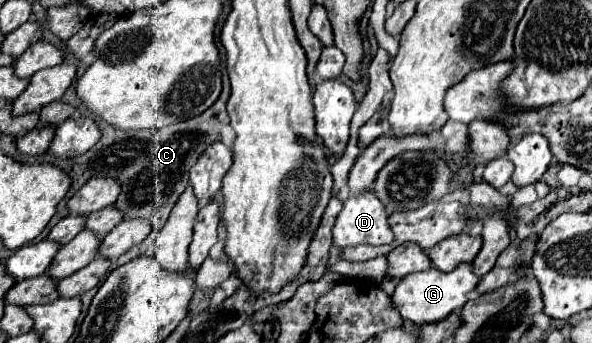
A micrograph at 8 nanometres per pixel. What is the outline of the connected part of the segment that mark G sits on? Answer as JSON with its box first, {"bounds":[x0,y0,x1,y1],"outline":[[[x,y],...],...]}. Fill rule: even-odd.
{"bounds":[391,263,481,325],"outline":[[[461,263],[451,273],[443,273],[443,271],[435,269],[435,267],[431,267],[427,271],[411,273],[407,277],[403,277],[399,281],[399,285],[395,287],[395,293],[393,293],[391,301],[399,309],[401,317],[411,325],[423,325],[423,323],[429,323],[429,321],[441,321],[449,313],[459,311],[469,301],[469,297],[473,295],[479,281],[481,279],[475,275],[473,263]]]}

